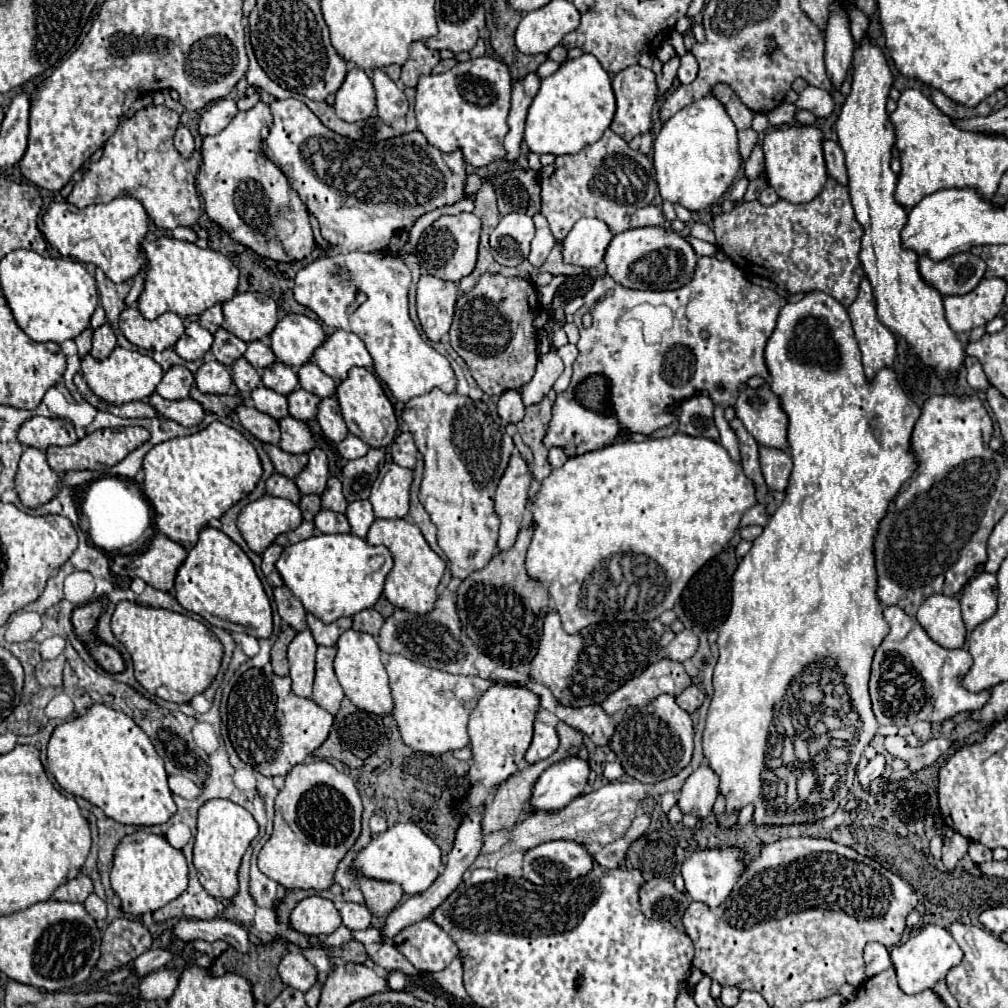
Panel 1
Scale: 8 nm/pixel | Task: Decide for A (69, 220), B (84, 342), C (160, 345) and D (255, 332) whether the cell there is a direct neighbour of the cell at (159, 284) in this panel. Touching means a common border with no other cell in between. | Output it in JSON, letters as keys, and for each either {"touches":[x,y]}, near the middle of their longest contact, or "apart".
{"A":{"touches":[142,254]},"B":"apart","C":{"touches":[158,316]},"D":{"touches":[229,298]}}

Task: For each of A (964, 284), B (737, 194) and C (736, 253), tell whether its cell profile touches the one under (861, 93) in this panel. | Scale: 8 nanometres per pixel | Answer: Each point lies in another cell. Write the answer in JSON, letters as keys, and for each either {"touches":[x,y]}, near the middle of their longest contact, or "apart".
{"A":{"touches":[926,280]},"B":"apart","C":{"touches":[860,226]}}

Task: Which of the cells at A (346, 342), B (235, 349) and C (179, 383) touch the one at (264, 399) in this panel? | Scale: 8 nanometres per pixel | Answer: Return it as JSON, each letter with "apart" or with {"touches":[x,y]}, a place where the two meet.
{"A":"apart","B":"apart","C":"apart"}

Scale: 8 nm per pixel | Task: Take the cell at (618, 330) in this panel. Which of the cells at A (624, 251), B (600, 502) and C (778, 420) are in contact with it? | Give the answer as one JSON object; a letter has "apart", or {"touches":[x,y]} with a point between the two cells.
{"A":{"touches":[652,289]},"B":{"touches":[595,450]},"C":{"touches":[737,393]}}

